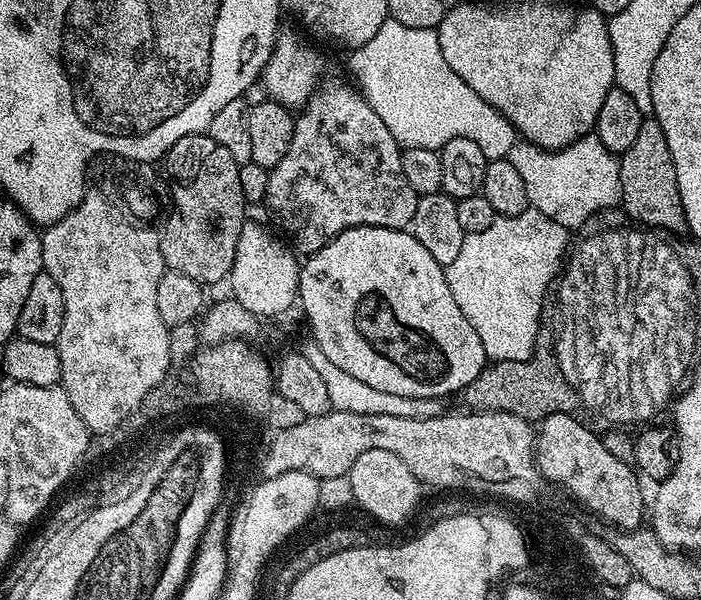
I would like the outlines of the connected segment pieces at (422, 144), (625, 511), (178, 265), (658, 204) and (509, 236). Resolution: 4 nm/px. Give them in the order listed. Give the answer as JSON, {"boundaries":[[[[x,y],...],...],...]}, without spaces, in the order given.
{"boundaries":[[[[388,19],[382,22],[378,34],[370,38],[360,48],[351,49],[348,64],[352,67],[355,87],[363,92],[365,100],[386,122],[386,130],[394,134],[396,143],[404,148],[435,148],[437,150],[450,138],[470,138],[470,142],[482,149],[488,160],[503,160],[508,151],[517,144],[518,133],[515,126],[490,102],[483,100],[454,70],[450,70],[442,46],[438,44],[438,34],[434,28],[415,28],[402,26],[402,22]]],[[[550,414],[544,420],[539,421],[536,432],[536,464],[542,474],[553,484],[559,485],[567,495],[572,495],[584,508],[589,508],[596,516],[601,516],[611,527],[616,530],[641,527],[646,516],[646,496],[640,489],[642,483],[637,469],[626,462],[618,462],[610,450],[606,450],[603,439],[592,433],[593,429],[582,421],[576,421],[570,414]]],[[[207,134],[174,142],[163,164],[170,181],[170,208],[172,204],[172,213],[167,213],[159,233],[165,269],[186,274],[186,278],[205,286],[227,281],[238,250],[239,232],[246,221],[244,195],[238,182],[240,165],[230,158],[226,146],[218,146]]],[[[646,118],[642,122],[642,130],[638,130],[638,135],[634,137],[632,152],[628,153],[628,158],[624,161],[623,178],[625,198],[622,202],[629,221],[640,223],[648,230],[665,228],[668,232],[685,231],[684,211],[682,198],[678,194],[678,174],[674,170],[674,158],[670,158],[670,146],[666,146],[666,134],[662,134],[662,126],[655,118]]],[[[540,215],[497,216],[486,230],[467,234],[461,239],[459,250],[451,257],[452,261],[447,261],[446,282],[450,286],[450,294],[454,294],[454,302],[458,302],[458,310],[466,314],[478,338],[482,338],[484,355],[489,361],[522,362],[530,359],[536,351],[542,333],[541,293],[556,268],[557,260],[566,256],[568,247],[569,241],[560,228]]]]}

